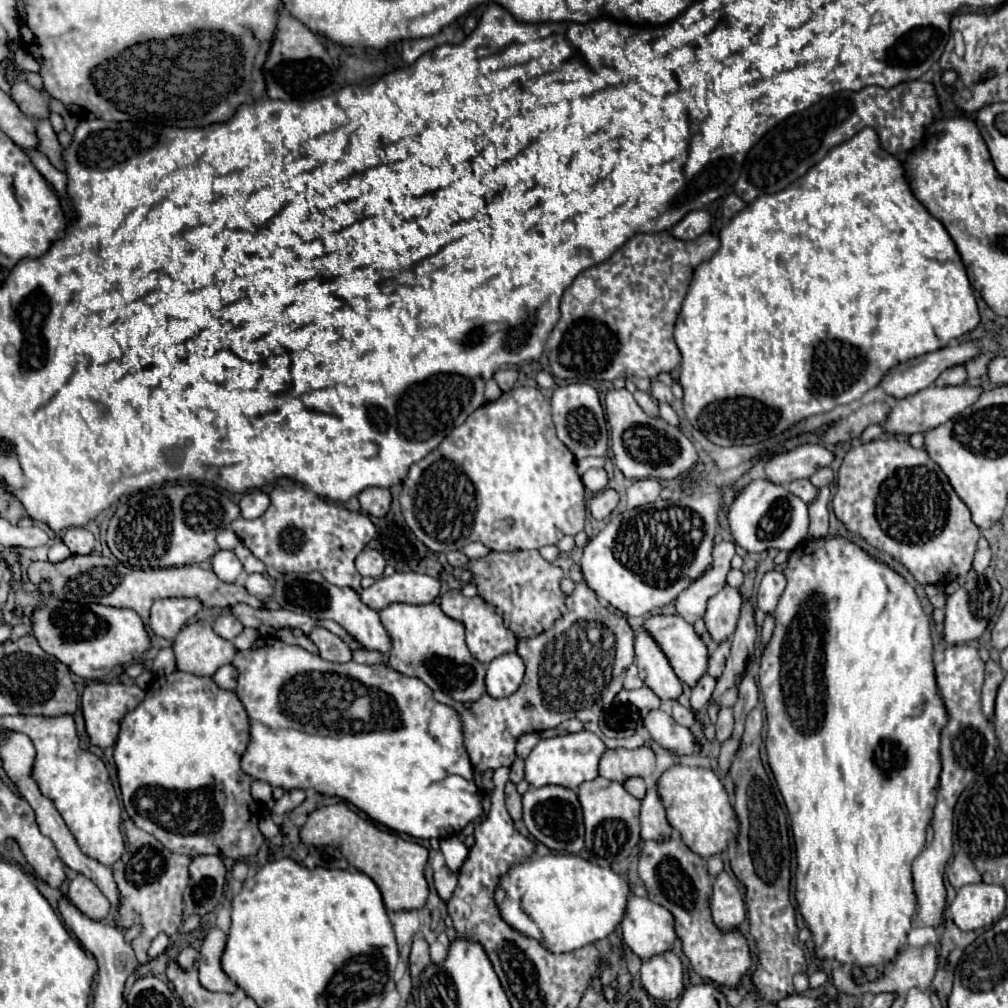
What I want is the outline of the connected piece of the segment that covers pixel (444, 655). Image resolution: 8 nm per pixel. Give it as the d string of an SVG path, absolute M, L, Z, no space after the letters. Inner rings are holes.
M436 602L430 604L392 604L380 610L380 620L392 638L392 650L388 664L406 674L420 678L432 690L438 686L484 686L484 666L472 658L464 642L464 626L458 620L448 618ZM474 670L474 676L472 672Z

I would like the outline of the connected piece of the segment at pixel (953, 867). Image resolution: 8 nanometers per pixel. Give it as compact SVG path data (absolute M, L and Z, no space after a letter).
M956 854L954 860L948 864L946 868L946 876L950 880L950 884L960 890L966 884L974 884L974 882L982 882L980 872L974 868L972 860L966 854Z

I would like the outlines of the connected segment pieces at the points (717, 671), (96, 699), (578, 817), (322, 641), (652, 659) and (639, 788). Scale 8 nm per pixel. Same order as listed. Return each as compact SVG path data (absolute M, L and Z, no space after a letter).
M726 640L726 642L720 642L718 648L716 648L716 652L714 652L714 654L710 656L710 660L708 660L708 674L710 674L712 678L720 678L728 654L730 654L730 642L728 642L728 640Z
M122 682L88 684L82 692L82 714L84 714L86 734L88 734L90 742L100 748L114 746L118 730L120 730L120 720L124 718L124 714L134 710L142 702L142 698L144 698L144 690L138 686L130 686L130 684L122 684Z
M542 786L542 788L530 788L522 796L524 806L524 824L528 832L542 842L544 846L574 854L584 848L584 822L582 822L582 808L578 802L578 796L574 790L564 786Z
M314 628L310 632L310 638L318 646L320 656L324 660L330 660L330 662L348 662L348 660L352 660L350 646L340 636L336 636L336 634L332 634L324 628Z
M636 632L636 664L640 670L640 678L644 684L660 698L660 700L678 700L682 694L682 682L674 674L666 656L658 648L646 632Z
M628 778L624 782L624 788L626 788L626 792L630 792L636 798L644 798L644 794L646 794L646 786L644 786L642 778Z

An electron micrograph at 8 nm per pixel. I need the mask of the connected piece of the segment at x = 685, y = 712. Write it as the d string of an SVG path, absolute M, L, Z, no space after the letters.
M678 702L672 704L672 712L674 712L674 720L676 720L678 724L682 724L682 726L688 726L688 728L690 728L690 726L696 722L694 712L688 710L688 708L684 708L684 706L680 706Z

